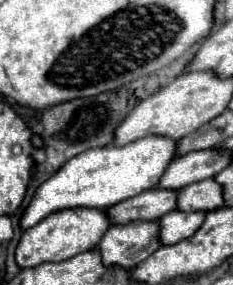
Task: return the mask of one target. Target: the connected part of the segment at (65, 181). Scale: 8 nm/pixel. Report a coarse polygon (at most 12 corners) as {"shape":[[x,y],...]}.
{"shape":[[175,141],[89,149],[41,183],[21,231],[47,215],[157,187]]}

